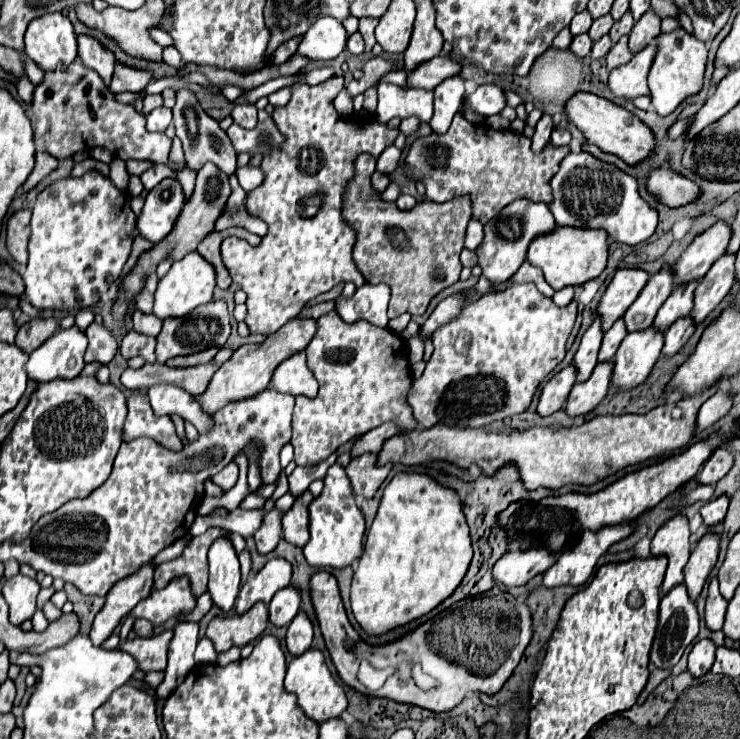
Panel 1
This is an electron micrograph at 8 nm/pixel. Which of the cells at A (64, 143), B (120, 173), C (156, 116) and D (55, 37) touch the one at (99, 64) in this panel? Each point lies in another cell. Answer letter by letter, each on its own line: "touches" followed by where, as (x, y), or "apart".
A: touches (93, 69)
B: apart
C: apart
D: touches (77, 45)

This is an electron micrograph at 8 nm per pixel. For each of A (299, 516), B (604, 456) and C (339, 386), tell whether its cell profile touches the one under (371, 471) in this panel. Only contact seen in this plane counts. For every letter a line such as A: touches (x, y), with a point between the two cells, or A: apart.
A: apart
B: touches (380, 464)
C: apart

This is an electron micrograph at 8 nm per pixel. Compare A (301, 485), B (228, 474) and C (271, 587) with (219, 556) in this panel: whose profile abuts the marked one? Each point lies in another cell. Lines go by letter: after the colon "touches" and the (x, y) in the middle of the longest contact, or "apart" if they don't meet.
A: apart
B: apart
C: touches (237, 595)

